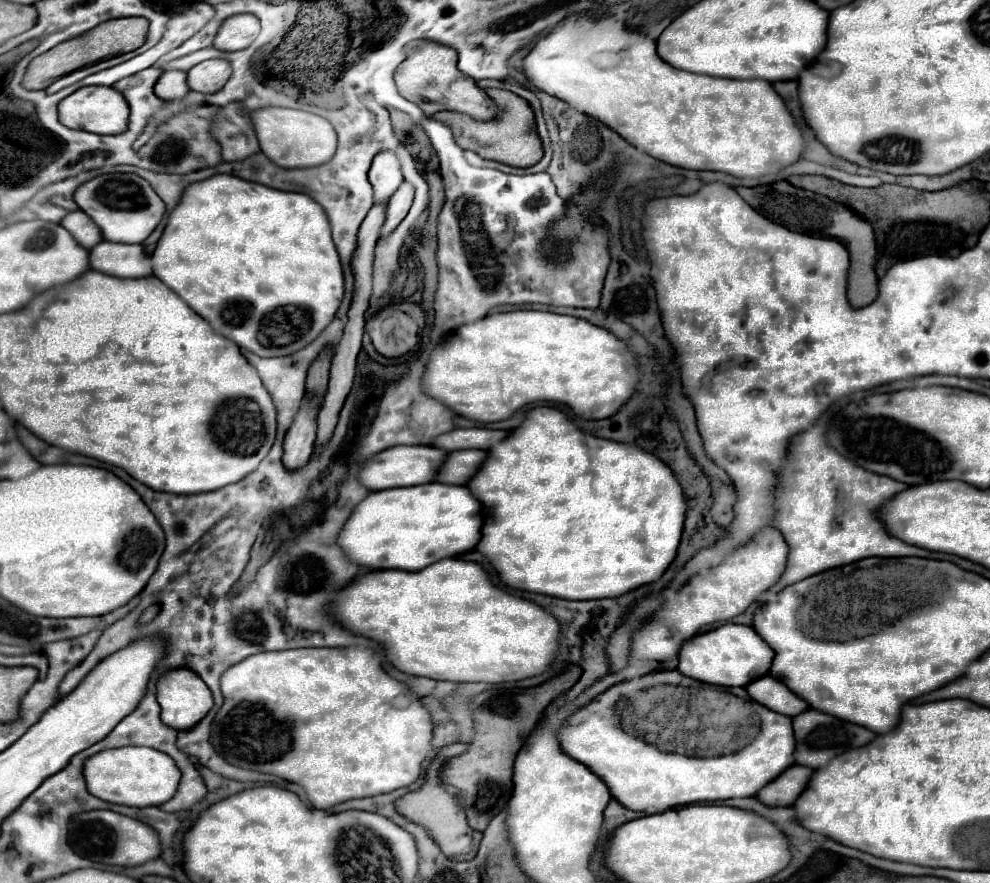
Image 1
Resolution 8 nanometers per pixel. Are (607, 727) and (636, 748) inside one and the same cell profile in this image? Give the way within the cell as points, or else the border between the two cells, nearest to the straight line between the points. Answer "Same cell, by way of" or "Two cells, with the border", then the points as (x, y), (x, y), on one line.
Same cell, by way of (618, 744)

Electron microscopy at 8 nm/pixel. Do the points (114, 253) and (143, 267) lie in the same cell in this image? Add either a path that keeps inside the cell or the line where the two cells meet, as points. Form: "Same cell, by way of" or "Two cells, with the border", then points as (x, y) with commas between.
Same cell, by way of (123, 264)

